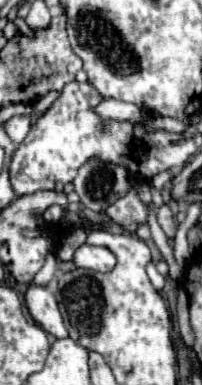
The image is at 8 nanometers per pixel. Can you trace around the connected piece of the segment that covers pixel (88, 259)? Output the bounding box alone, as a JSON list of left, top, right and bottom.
[72,244,116,272]

